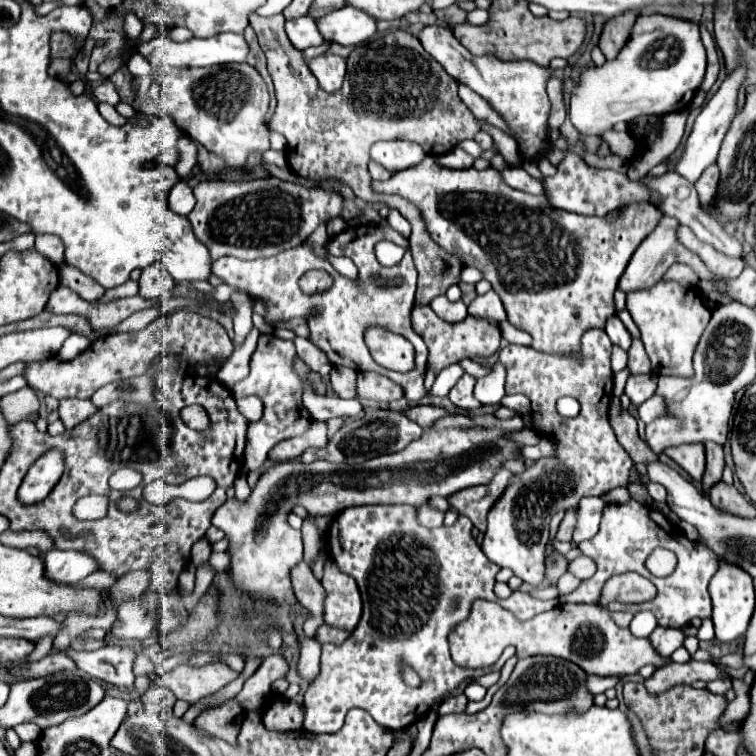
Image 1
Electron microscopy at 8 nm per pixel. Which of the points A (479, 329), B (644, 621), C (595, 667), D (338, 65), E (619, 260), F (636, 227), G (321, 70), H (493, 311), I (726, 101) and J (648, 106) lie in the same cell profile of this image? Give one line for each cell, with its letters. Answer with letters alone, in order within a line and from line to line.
A
B
C
D G
E F
H
I
J

